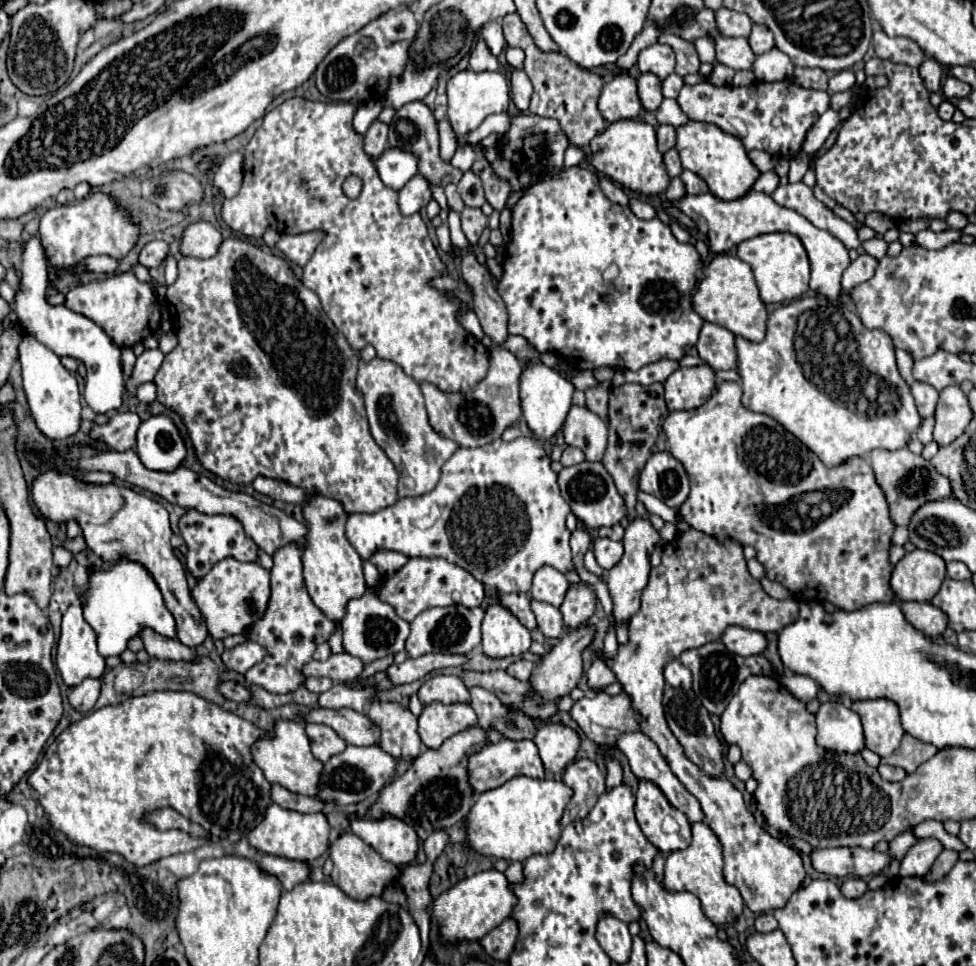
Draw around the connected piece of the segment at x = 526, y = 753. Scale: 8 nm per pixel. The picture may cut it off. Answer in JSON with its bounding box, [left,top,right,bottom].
[468,740,544,794]

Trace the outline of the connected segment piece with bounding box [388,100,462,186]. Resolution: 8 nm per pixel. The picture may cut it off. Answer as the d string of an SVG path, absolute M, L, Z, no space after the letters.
M420 100L408 102L400 110L396 110L396 116L394 116L394 120L390 124L390 132L388 132L388 144L392 148L400 148L404 152L416 154L416 158L418 158L418 174L424 176L434 186L442 186L442 184L448 184L448 182L458 182L462 177L462 171L450 166L450 164L446 164L440 158L436 120L432 116L432 110Z

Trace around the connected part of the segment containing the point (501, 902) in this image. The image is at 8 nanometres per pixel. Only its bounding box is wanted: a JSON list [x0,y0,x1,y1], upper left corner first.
[432,868,516,942]

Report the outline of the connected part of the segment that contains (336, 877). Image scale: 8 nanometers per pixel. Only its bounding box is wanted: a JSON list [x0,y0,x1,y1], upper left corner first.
[328,832,400,900]

